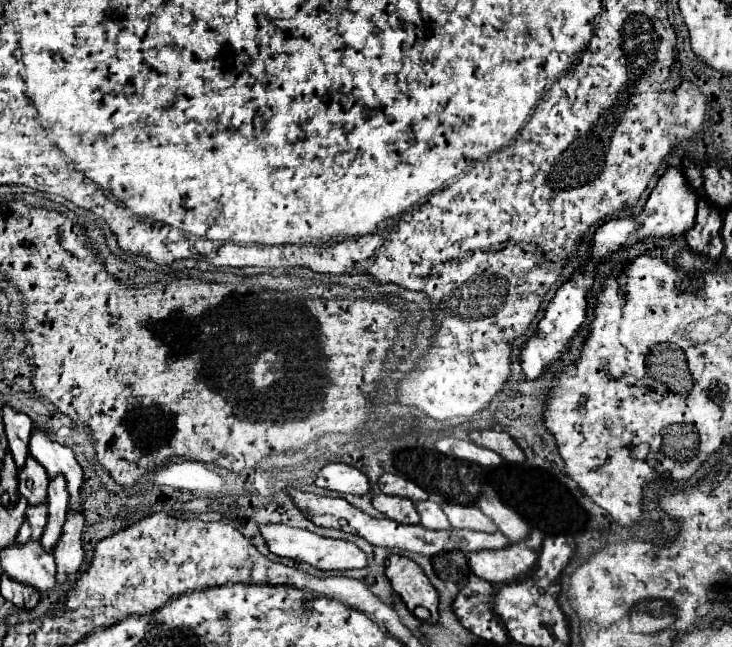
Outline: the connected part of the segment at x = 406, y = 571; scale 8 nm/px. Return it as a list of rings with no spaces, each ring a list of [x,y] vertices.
[[[390,554],[386,562],[386,578],[410,612],[414,612],[416,606],[424,606],[430,610],[428,622],[438,622],[438,592],[414,560],[400,554]]]

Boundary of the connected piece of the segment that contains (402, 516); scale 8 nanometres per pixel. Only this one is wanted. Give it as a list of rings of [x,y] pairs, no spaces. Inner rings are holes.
[[[378,494],[372,498],[372,506],[376,510],[380,510],[384,516],[388,516],[400,524],[418,524],[420,522],[412,500],[406,500],[402,496]]]

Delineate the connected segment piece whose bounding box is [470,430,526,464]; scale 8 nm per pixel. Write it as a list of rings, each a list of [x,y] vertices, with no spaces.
[[[474,430],[470,432],[470,440],[478,446],[484,446],[488,450],[496,450],[504,460],[508,462],[524,462],[524,452],[518,448],[518,444],[512,440],[508,432],[496,432],[496,430]]]

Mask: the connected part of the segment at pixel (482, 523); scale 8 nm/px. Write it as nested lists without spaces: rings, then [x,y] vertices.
[[[442,502],[440,506],[444,514],[448,516],[452,528],[470,528],[470,530],[480,530],[480,532],[496,530],[496,526],[488,522],[488,516],[484,516],[476,506],[460,506],[460,504],[450,504],[450,502]]]

